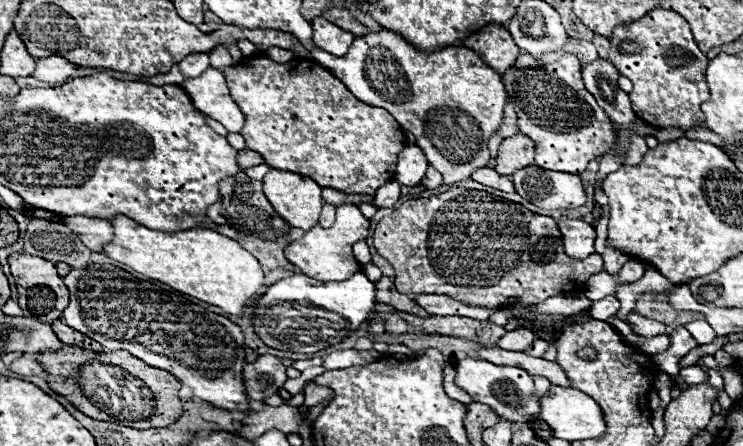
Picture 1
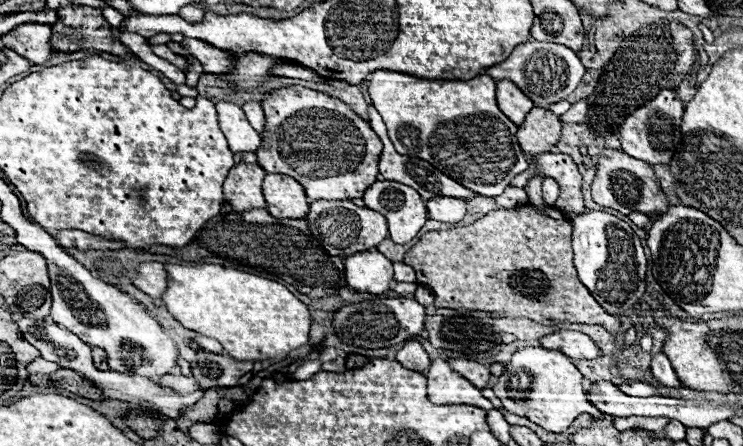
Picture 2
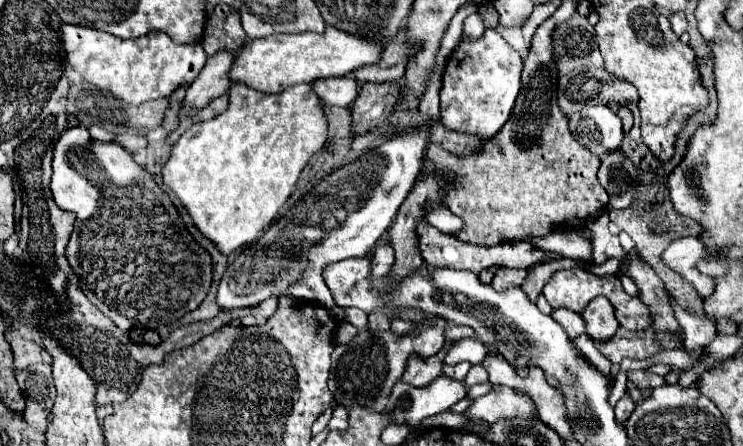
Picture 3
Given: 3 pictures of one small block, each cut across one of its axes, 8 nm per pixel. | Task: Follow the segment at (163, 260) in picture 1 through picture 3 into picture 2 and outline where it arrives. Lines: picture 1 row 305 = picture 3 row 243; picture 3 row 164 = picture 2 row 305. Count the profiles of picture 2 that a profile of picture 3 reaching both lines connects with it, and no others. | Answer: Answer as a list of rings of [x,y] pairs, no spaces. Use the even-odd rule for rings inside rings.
[[[166,264],[166,278],[168,278],[168,288],[162,294],[162,302],[166,304],[168,312],[184,328],[200,332],[202,336],[208,336],[208,338],[216,338],[234,360],[240,360],[240,362],[244,360],[262,362],[268,358],[284,360],[292,350],[308,342],[310,312],[306,304],[302,304],[286,286],[274,280],[266,280],[256,274],[224,268],[218,264],[194,264],[194,266]]]

